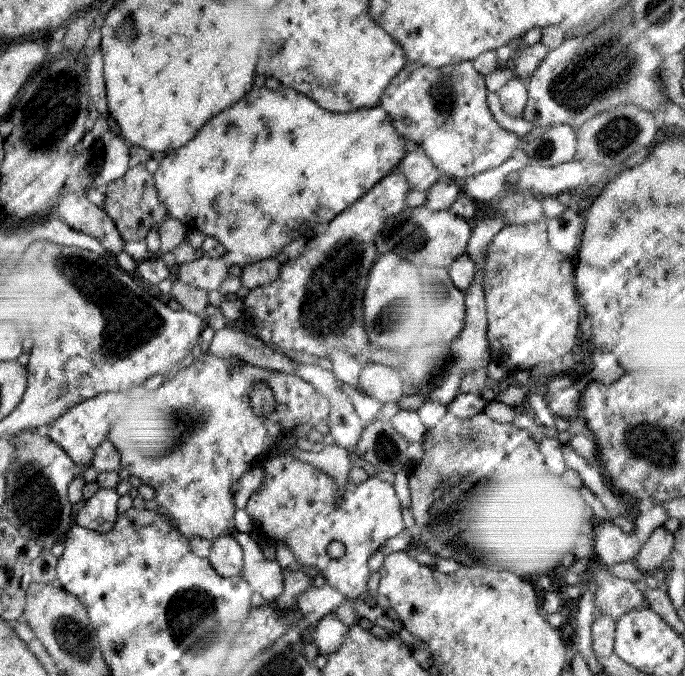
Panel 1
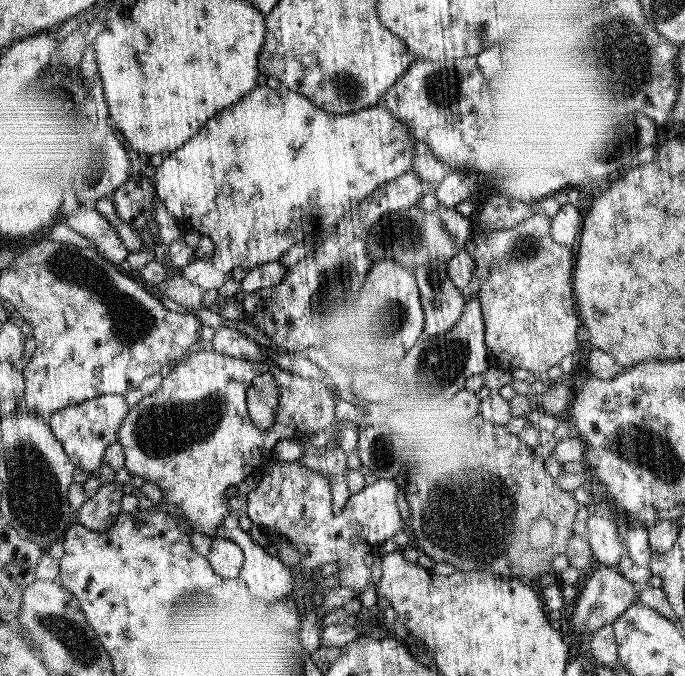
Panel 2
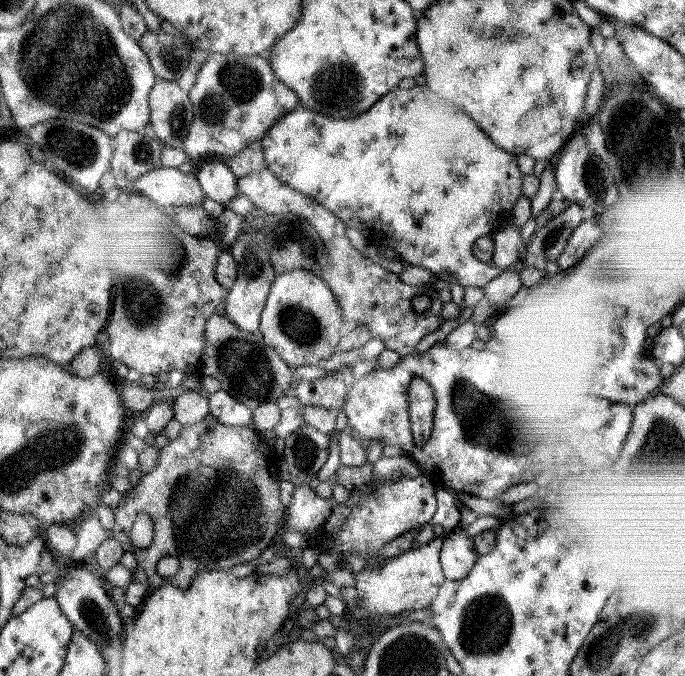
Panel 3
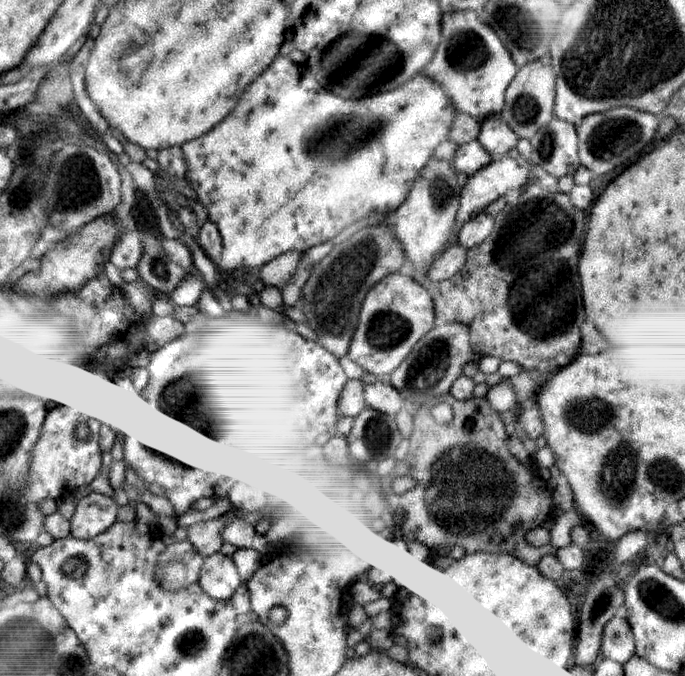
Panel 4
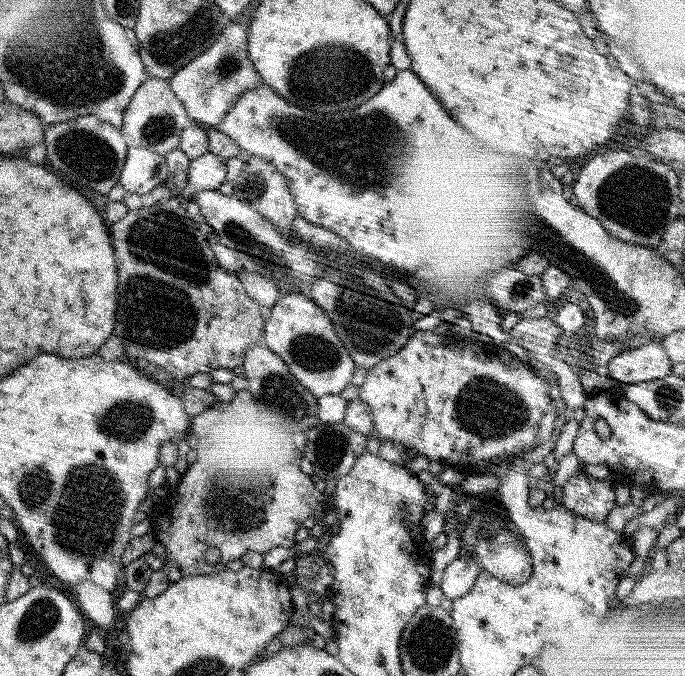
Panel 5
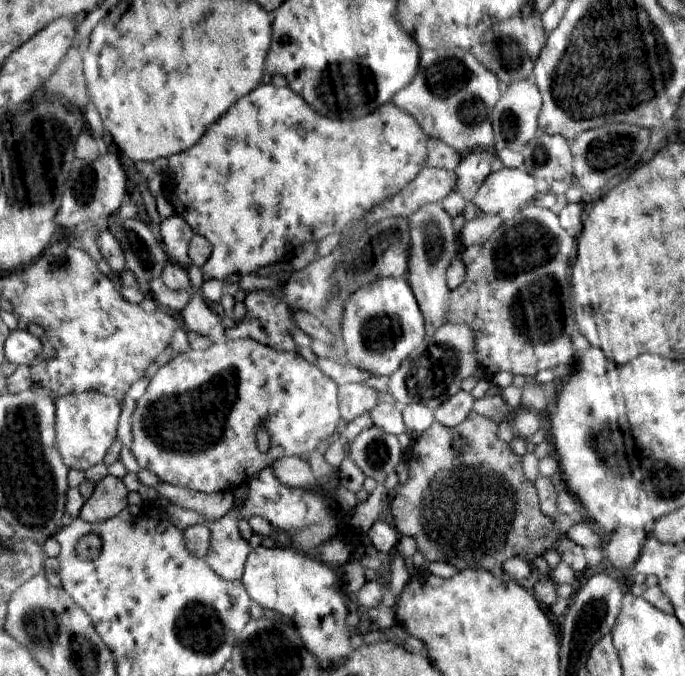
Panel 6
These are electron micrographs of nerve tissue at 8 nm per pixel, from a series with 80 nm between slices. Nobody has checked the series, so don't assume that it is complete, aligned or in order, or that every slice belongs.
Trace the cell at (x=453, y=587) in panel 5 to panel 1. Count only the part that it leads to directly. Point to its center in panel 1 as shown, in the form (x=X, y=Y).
(x=225, y=557)

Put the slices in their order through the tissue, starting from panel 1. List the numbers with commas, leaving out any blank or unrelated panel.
1, 2, 3, 6, 4, 5

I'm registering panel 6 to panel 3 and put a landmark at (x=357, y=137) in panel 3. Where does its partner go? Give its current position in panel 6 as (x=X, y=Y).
(x=327, y=137)

